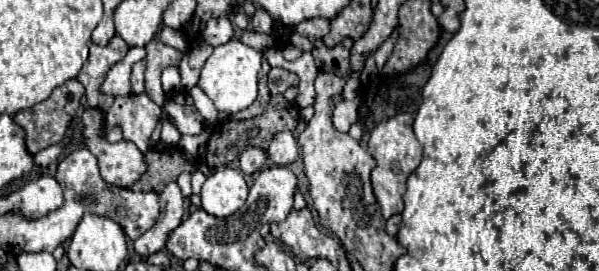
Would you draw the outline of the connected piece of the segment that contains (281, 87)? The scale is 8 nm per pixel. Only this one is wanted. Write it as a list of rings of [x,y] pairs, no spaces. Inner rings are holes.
[[[272,67],[270,73],[268,73],[268,89],[270,89],[272,95],[284,93],[288,87],[292,87],[296,83],[298,83],[298,75],[296,73],[290,73],[286,69]]]

